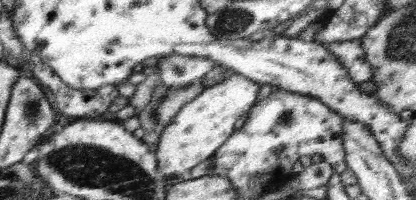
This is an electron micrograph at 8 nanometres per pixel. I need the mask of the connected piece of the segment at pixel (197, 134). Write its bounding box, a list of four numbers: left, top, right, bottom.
[156,73,261,176]

